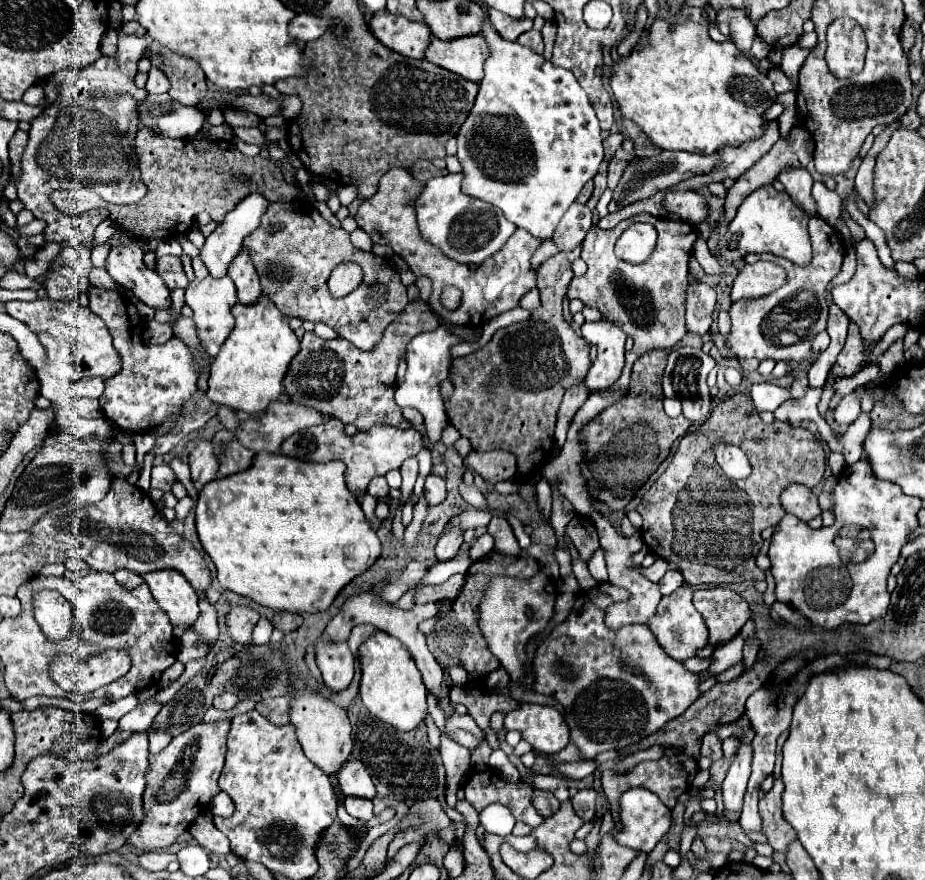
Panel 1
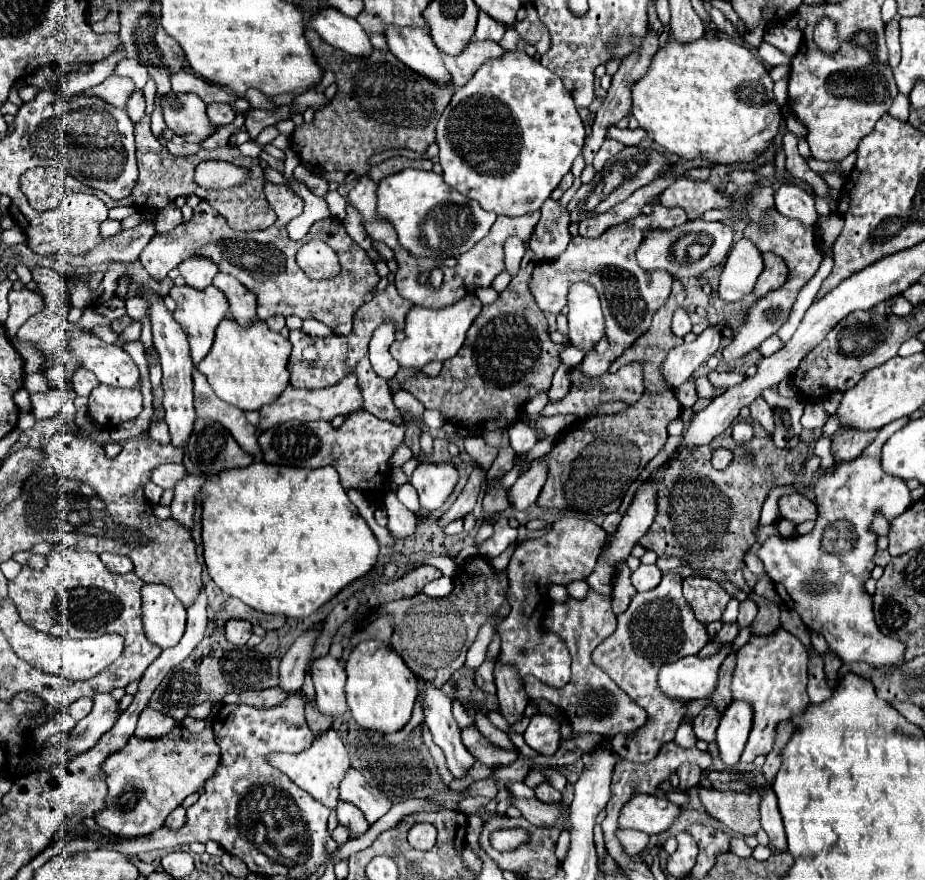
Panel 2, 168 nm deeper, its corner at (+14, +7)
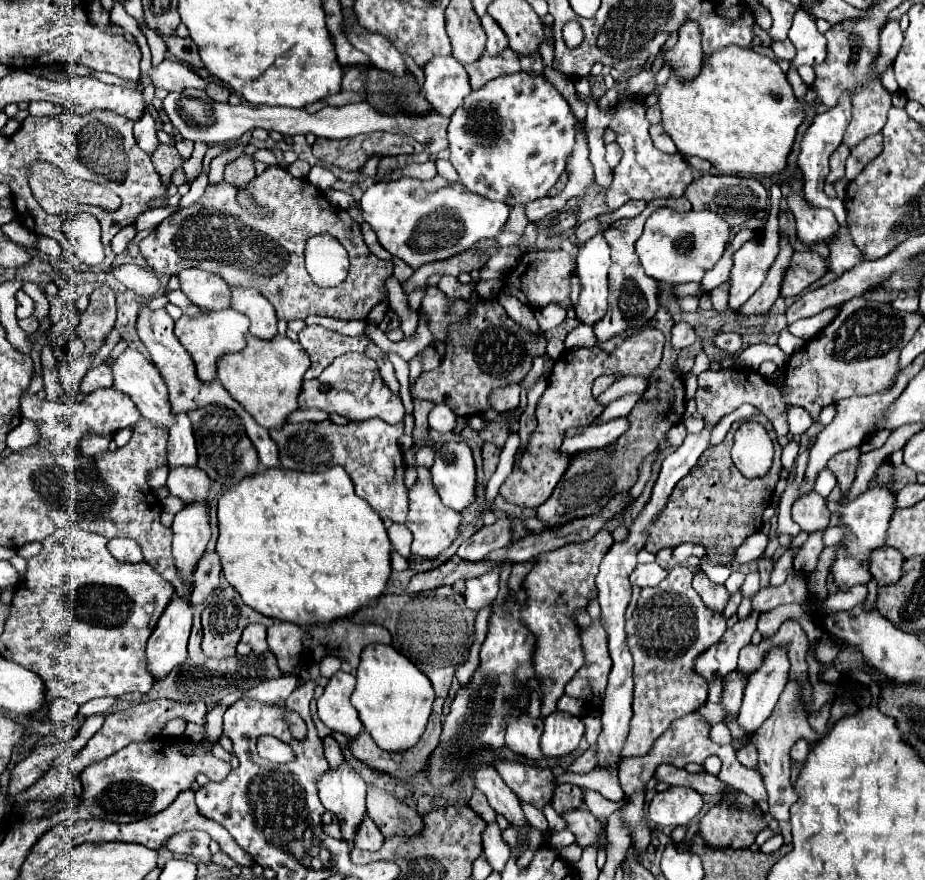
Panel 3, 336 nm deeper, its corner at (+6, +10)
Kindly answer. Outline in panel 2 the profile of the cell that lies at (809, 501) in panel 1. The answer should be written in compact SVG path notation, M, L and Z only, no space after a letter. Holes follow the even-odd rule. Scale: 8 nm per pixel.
M794 493L794 495L784 495L780 499L780 515L782 519L788 519L794 525L800 525L804 521L814 521L818 517L818 509L814 501Z

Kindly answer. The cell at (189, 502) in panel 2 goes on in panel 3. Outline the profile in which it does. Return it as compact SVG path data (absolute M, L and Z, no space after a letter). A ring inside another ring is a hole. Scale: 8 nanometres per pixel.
M196 502L186 504L182 512L174 516L172 524L174 532L174 560L180 568L188 588L192 590L192 570L196 562L202 558L206 544L210 540L210 520L208 520L208 504Z

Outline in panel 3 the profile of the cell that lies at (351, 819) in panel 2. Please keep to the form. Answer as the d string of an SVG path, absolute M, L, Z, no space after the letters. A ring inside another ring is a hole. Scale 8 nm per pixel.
M364 816L362 822L356 828L356 834L354 834L356 848L362 848L362 850L378 850L382 846L382 842L384 842L384 836L378 830L378 826L370 820L370 816Z

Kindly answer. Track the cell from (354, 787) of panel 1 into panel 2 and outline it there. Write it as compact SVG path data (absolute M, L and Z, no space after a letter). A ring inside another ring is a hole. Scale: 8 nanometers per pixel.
M348 769L344 781L340 783L340 799L356 805L370 825L374 825L392 807L392 803L378 789L370 787L356 769Z

